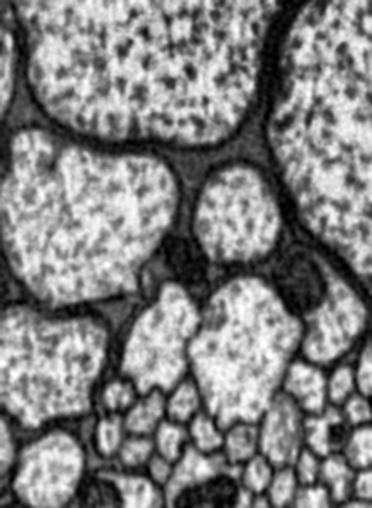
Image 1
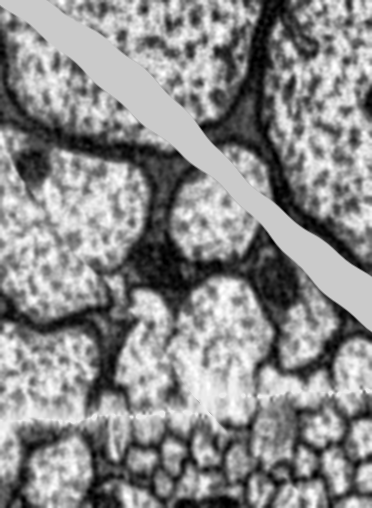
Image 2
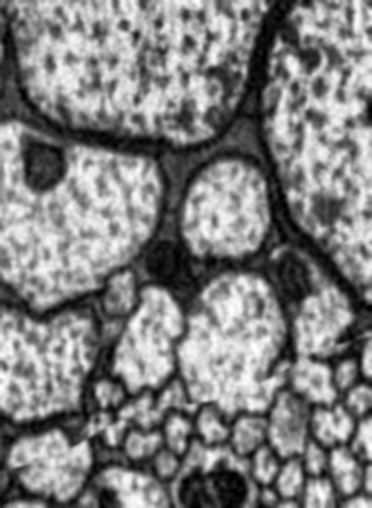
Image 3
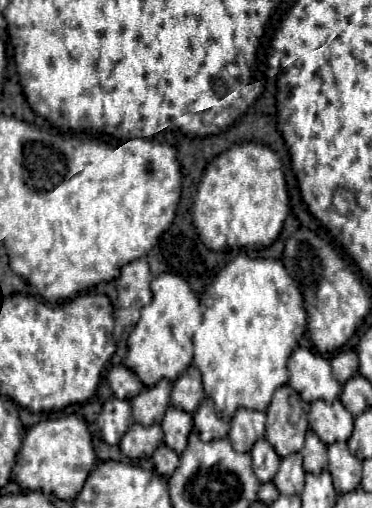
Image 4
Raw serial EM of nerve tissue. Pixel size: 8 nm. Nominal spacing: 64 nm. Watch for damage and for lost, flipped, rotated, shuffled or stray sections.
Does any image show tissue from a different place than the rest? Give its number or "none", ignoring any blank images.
none

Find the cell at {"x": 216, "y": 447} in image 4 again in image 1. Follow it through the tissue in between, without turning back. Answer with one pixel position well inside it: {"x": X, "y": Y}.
{"x": 205, "y": 497}

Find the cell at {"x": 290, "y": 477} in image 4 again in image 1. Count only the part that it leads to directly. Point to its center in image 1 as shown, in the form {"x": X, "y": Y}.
{"x": 281, "y": 494}

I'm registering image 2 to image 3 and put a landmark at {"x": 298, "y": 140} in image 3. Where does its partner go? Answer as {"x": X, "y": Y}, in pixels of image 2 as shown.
{"x": 298, "y": 126}

